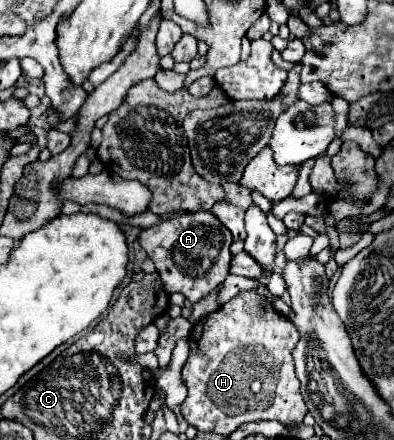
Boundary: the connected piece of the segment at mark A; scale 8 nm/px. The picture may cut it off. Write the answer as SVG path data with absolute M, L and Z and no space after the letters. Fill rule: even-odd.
M205 210L165 218L139 234L139 244L153 260L165 292L181 292L191 302L203 300L229 274L231 240L231 232Z

